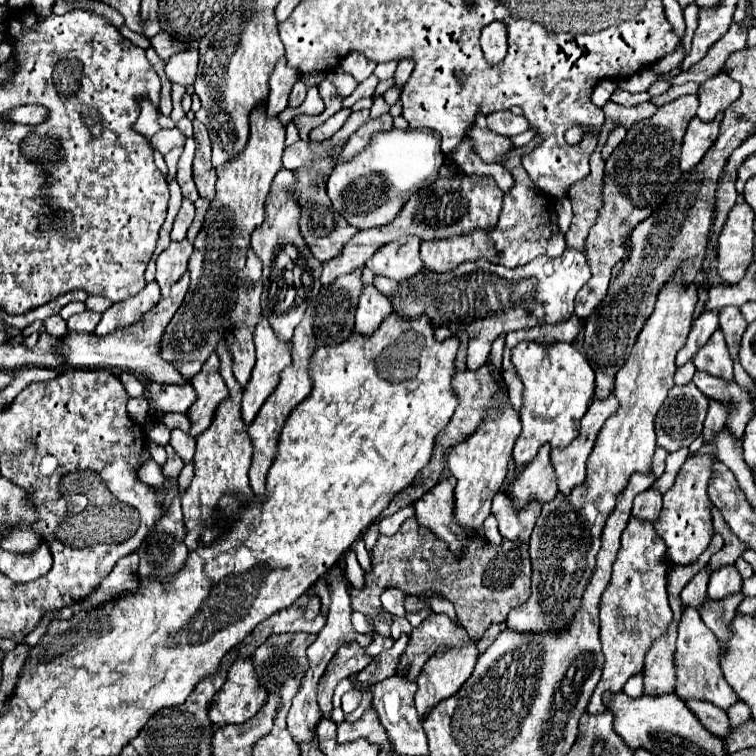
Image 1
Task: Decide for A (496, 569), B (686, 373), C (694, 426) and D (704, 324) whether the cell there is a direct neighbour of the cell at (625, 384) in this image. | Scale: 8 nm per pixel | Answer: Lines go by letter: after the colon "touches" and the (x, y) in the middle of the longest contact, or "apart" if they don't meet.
A: touches (530, 584)
B: touches (673, 376)
C: touches (657, 413)
D: touches (683, 345)

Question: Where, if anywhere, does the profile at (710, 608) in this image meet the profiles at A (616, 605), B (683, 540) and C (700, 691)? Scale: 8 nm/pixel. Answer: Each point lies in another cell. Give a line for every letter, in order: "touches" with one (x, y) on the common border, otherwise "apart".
A: apart
B: apart
C: touches (707, 626)

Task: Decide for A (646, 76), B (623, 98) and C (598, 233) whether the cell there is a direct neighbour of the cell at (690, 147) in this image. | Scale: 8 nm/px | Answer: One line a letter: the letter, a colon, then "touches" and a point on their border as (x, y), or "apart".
A: apart
B: apart
C: touches (682, 143)

